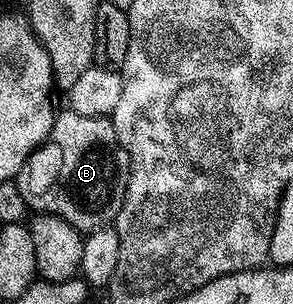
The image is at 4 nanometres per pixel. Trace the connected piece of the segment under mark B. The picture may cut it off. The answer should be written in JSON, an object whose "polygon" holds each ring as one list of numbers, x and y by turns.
{"polygon":[[64,111,56,116,46,141,31,152,21,167,17,184,28,210,52,213,86,235,114,222,121,211,130,174,131,157,119,142,111,117]]}

